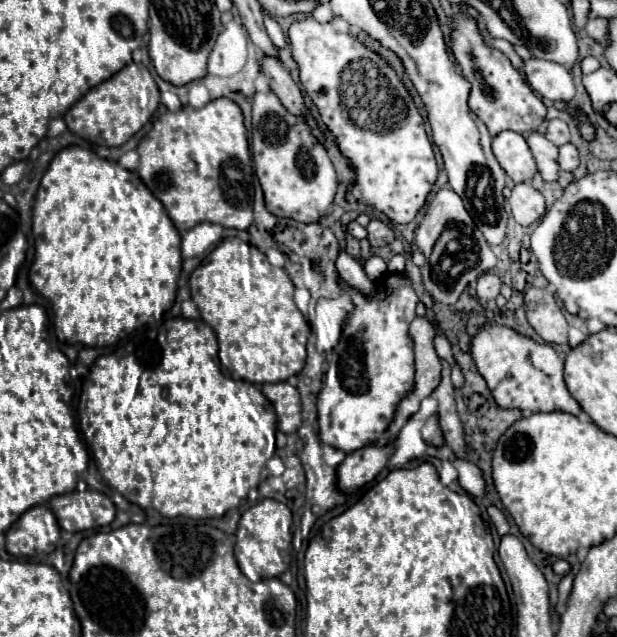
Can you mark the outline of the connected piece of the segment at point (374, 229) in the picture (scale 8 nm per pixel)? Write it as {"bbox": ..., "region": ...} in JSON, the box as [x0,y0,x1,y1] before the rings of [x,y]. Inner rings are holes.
{"bbox":[366,219,396,247],"region":[[[372,219],[366,229],[368,229],[368,241],[370,241],[372,247],[390,245],[390,243],[396,239],[392,227],[386,225],[386,223],[382,223],[380,219]]]}

